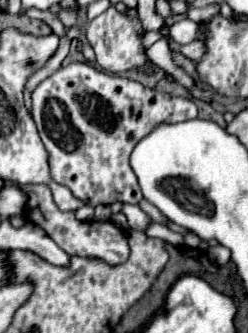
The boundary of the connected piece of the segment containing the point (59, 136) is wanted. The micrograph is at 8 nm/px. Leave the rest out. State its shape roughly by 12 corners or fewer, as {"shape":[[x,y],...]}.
{"shape":[[70,62],[32,92],[50,172],[138,204],[134,146],[196,104]]}

